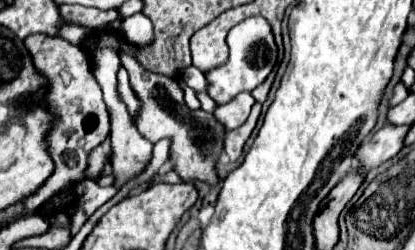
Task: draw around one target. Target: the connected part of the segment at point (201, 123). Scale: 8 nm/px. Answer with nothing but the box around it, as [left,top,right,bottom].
[121,52,225,184]

